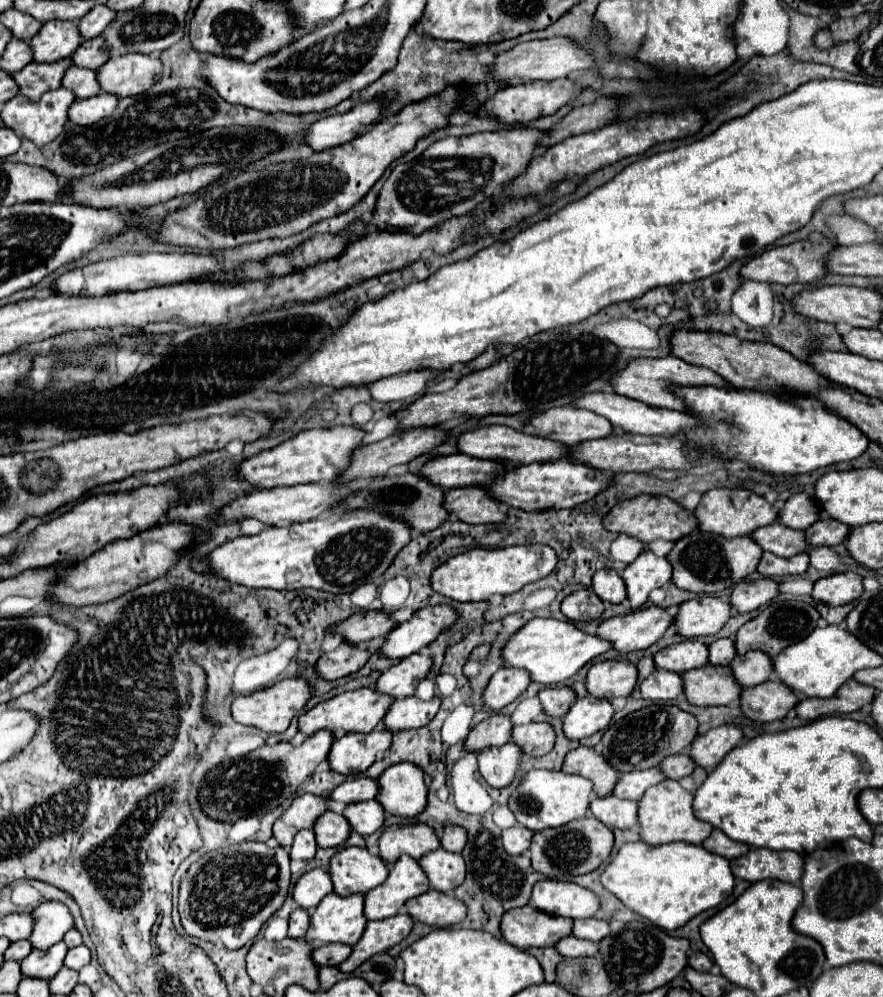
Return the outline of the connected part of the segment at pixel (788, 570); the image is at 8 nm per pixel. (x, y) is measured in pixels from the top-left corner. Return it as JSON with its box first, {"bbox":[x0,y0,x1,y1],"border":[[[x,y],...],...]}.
{"bbox":[758,552,808,578],"border":[[[764,552],[760,564],[758,564],[758,572],[764,578],[778,578],[778,576],[798,576],[804,574],[808,570],[808,554],[796,554],[792,558],[780,558],[774,556],[770,552]]]}

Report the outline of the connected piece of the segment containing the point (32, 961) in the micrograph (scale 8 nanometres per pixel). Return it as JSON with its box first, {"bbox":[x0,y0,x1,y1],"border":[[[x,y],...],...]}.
{"bbox":[20,942,68,980],"border":[[[64,942],[54,944],[50,950],[32,950],[32,954],[28,954],[28,958],[20,962],[22,974],[28,978],[50,980],[62,968],[62,960],[66,952],[68,948]]]}

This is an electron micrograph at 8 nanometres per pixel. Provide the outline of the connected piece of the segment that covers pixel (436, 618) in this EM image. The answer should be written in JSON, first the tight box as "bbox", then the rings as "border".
{"bbox":[378,606,456,658],"border":[[[428,606],[412,614],[410,620],[392,628],[378,648],[378,654],[384,658],[406,658],[414,652],[426,648],[442,630],[450,628],[456,620],[456,612],[450,606]]]}

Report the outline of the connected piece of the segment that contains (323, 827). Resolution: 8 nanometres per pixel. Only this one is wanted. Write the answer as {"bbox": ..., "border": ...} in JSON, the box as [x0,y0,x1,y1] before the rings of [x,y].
{"bbox":[314,812,350,848],"border":[[[326,812],[314,822],[314,834],[316,834],[316,844],[320,848],[338,848],[342,846],[348,836],[350,836],[350,824],[342,814],[336,812]]]}

